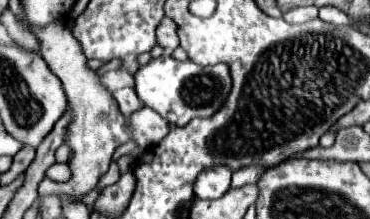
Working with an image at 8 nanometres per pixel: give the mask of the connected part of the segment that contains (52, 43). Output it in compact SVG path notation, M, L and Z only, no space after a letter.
M63 21L61 25L51 23L43 29L31 29L41 41L39 55L45 59L51 71L59 75L59 79L63 81L69 107L73 111L73 121L67 129L67 141L73 149L73 159L69 161L73 177L67 183L55 183L45 177L39 183L37 193L39 197L65 193L75 199L81 199L85 193L89 193L97 185L99 177L107 171L111 163L111 155L119 145L127 141L135 141L139 147L155 147L171 131L171 127L165 117L161 117L159 113L153 113L153 109L147 105L143 105L131 117L123 117L123 113L119 113L117 107L101 107L101 83L95 79L95 71L87 69L79 41L75 41L75 37L67 31L65 25L67 23Z

